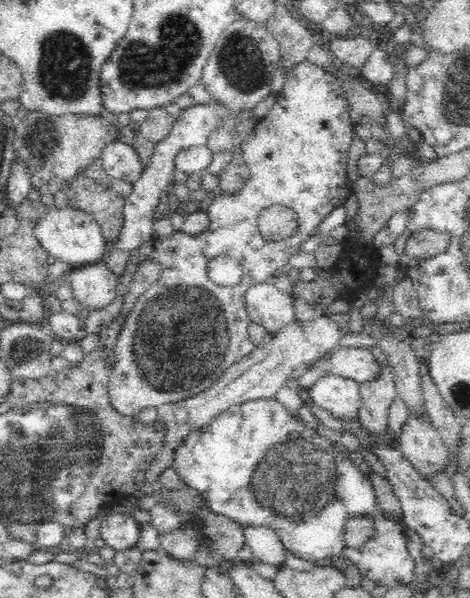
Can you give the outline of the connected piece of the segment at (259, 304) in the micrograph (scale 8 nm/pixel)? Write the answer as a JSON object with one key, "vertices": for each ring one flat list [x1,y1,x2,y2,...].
{"vertices":[[273,281,246,291,246,305,251,321,263,325,269,335,280,333,297,322,295,298,276,287]]}

